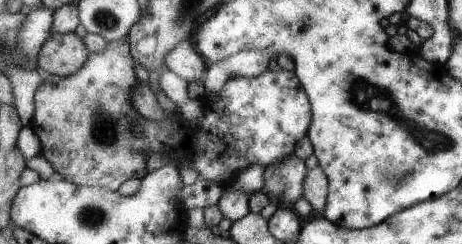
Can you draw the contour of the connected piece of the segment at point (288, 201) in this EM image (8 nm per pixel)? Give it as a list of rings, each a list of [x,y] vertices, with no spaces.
[[[291,154],[283,161],[272,162],[264,168],[260,190],[271,203],[292,208],[293,203],[301,197],[302,180],[307,170],[303,161]]]

